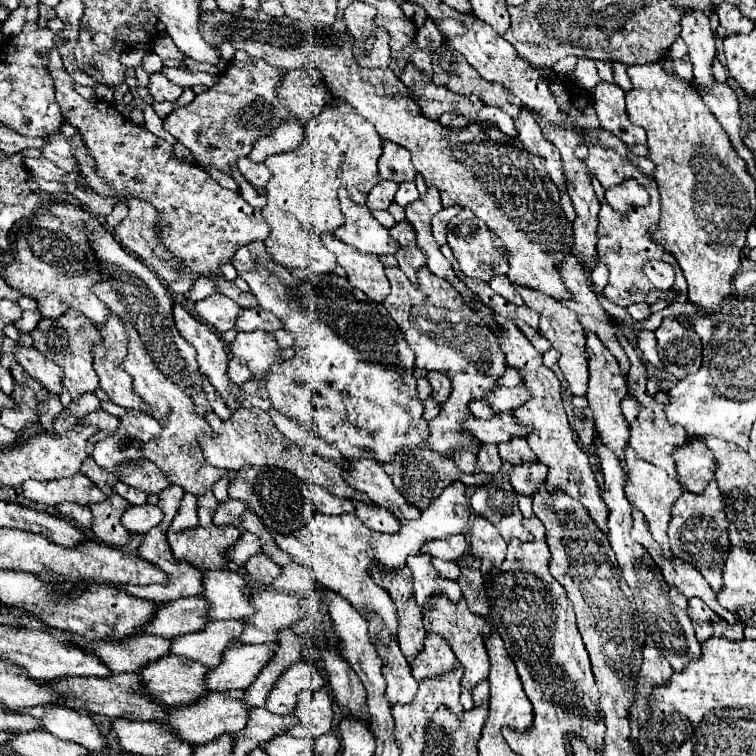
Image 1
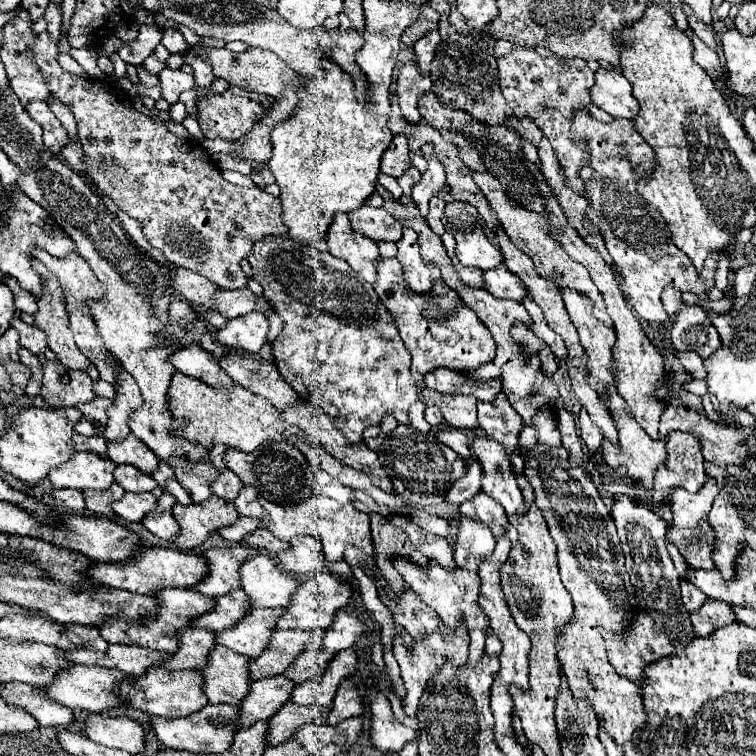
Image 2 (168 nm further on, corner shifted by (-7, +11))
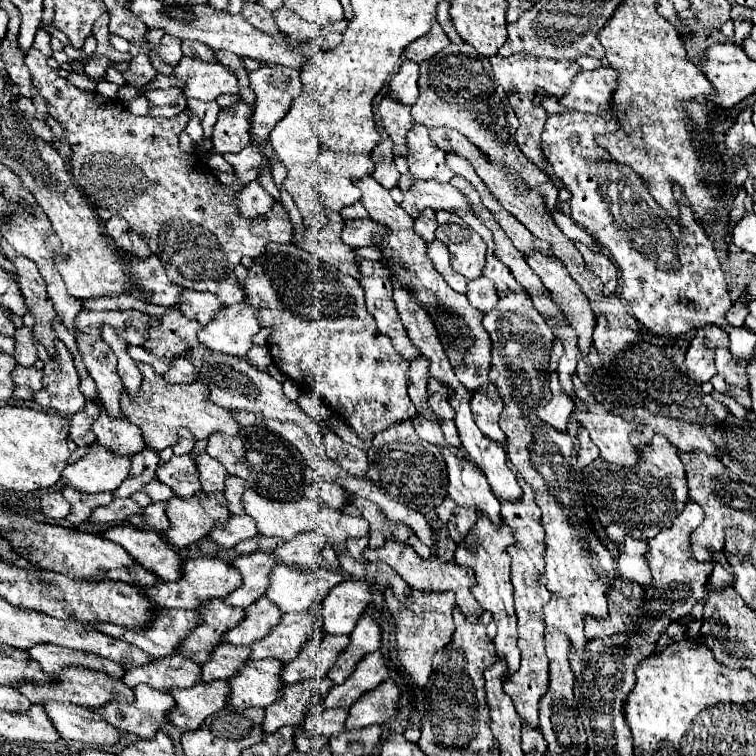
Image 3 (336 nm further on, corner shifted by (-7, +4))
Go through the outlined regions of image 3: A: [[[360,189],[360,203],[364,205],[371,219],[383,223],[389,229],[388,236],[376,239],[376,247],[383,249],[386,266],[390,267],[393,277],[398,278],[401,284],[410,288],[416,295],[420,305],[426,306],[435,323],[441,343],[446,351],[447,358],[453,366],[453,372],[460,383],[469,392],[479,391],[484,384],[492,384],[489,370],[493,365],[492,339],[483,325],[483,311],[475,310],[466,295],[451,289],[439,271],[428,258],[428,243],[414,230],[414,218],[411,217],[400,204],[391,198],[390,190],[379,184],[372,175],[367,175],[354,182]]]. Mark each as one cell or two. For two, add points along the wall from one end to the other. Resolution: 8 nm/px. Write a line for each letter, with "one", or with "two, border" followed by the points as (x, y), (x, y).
A: one

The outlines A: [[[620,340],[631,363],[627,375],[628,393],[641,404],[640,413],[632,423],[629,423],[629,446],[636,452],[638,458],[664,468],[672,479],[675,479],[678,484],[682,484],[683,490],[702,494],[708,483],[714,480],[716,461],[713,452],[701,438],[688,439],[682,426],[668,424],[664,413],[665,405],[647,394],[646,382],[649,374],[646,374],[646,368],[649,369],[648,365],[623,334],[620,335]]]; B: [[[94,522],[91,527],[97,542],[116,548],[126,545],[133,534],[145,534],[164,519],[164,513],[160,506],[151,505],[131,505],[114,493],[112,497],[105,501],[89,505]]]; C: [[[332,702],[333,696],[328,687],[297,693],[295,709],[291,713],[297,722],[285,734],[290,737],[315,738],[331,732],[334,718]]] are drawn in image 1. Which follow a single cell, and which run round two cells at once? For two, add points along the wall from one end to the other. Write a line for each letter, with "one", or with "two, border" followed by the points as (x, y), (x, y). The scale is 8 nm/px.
A: two, border (688, 439), (674, 453), (675, 468), (682, 483)
B: two, border (131, 506), (121, 515), (120, 519), (133, 533)
C: one

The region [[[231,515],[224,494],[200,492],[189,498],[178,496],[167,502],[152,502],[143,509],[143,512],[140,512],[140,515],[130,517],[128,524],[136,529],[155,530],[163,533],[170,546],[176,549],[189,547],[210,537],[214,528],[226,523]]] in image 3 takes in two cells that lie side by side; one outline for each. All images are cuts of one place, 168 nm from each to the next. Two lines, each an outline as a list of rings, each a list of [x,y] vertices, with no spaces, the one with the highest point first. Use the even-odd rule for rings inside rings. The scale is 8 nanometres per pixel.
[[[200,492],[192,497],[175,497],[167,501],[167,517],[170,521],[169,529],[163,535],[170,546],[176,548],[186,548],[198,541],[210,537],[214,528],[226,523],[232,513],[228,510],[228,501],[222,493],[204,493]]]
[[[152,502],[145,507],[140,515],[130,517],[128,524],[142,530],[155,530],[160,533],[167,532],[170,521],[166,513],[167,502]]]

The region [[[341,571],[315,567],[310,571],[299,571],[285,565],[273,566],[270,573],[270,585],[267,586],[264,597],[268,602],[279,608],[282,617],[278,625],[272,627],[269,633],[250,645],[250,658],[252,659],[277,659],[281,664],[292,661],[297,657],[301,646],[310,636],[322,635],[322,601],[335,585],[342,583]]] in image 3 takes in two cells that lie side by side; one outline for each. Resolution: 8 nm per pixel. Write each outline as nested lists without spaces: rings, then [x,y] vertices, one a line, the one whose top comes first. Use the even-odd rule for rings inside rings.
[[[275,564],[271,569],[270,585],[267,586],[264,597],[268,599],[268,602],[272,602],[274,606],[278,607],[281,614],[308,611],[314,607],[321,607],[329,590],[343,581],[341,571],[327,569],[324,566],[315,567],[310,571],[299,571],[285,565]]]
[[[319,607],[308,611],[282,614],[278,625],[250,645],[250,658],[277,659],[281,664],[297,657],[310,636],[322,635],[322,614]]]

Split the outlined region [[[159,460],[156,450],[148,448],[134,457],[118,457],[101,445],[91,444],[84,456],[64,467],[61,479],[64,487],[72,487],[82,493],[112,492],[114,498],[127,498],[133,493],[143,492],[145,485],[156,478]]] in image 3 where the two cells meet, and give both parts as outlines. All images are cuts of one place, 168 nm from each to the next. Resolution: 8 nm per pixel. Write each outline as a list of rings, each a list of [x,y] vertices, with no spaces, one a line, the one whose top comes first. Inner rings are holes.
[[[91,444],[88,452],[74,463],[67,464],[61,472],[64,487],[72,487],[82,493],[112,492],[120,487],[131,468],[130,457],[118,457],[111,450],[98,444]]]
[[[145,448],[131,458],[131,468],[120,487],[112,491],[114,498],[131,497],[133,493],[143,492],[145,485],[156,478],[159,460],[156,450]]]

